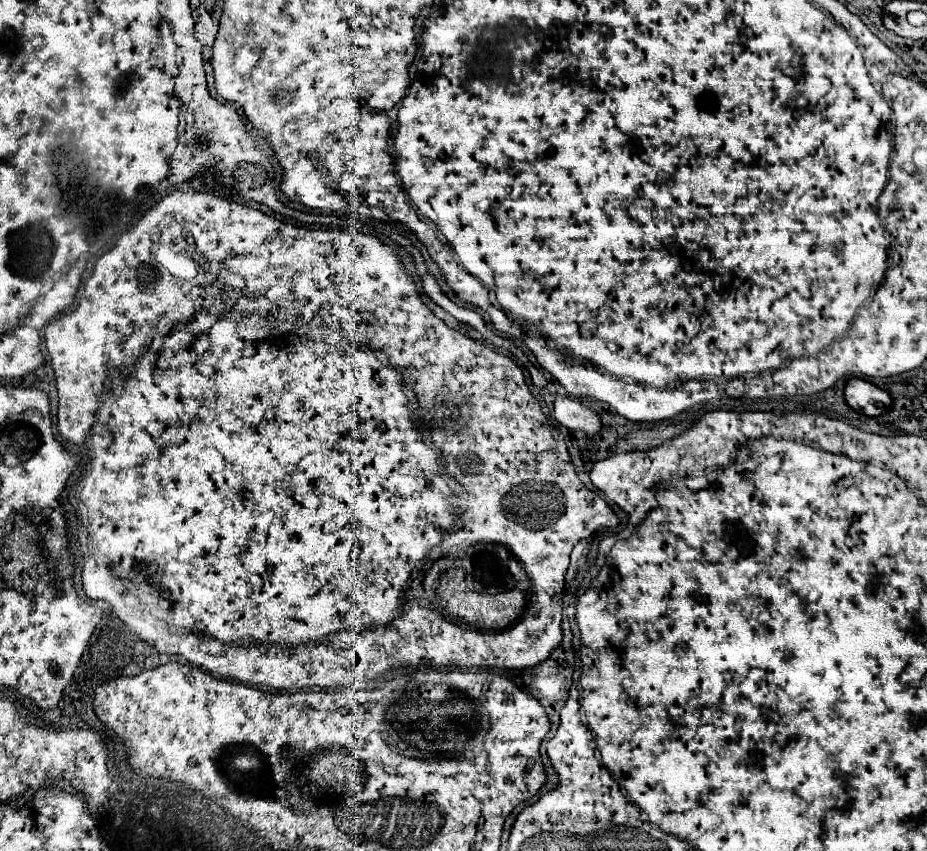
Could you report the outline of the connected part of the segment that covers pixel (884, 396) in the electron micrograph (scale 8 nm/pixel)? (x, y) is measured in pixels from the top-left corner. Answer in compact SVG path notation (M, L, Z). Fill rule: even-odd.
M848 379L844 387L844 399L854 411L868 417L878 417L892 407L890 395L864 379Z

